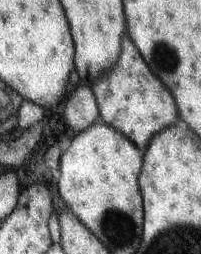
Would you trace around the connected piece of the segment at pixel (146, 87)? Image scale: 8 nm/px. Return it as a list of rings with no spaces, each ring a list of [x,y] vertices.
[[[125,34],[121,42],[117,63],[97,81],[91,83],[96,101],[99,103],[100,121],[110,125],[129,138],[142,152],[147,149],[150,139],[161,130],[177,125],[179,113],[173,95],[157,76],[149,71],[139,50]]]

